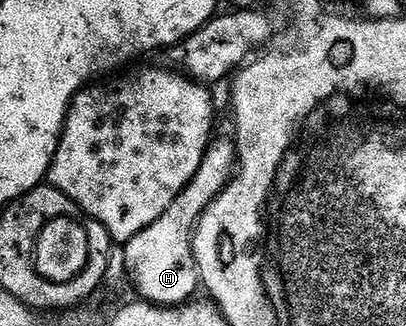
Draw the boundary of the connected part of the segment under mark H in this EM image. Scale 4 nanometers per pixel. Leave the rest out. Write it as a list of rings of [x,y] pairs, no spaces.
[[[214,138],[203,153],[203,161],[191,177],[191,181],[167,205],[167,213],[159,217],[143,233],[135,233],[129,243],[124,244],[125,275],[133,282],[140,298],[159,307],[179,307],[190,302],[199,291],[197,262],[193,256],[193,233],[201,215],[219,197],[219,193],[233,180],[239,166],[237,147],[227,139]]]

